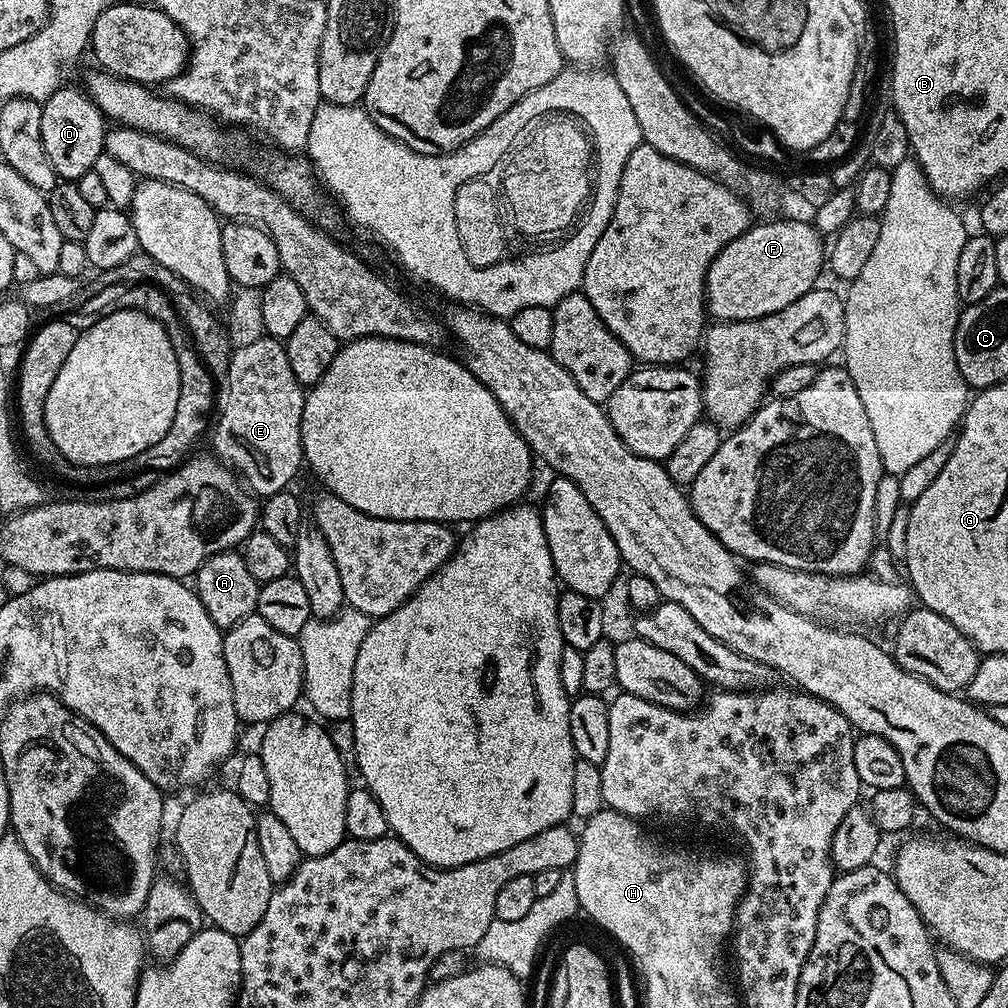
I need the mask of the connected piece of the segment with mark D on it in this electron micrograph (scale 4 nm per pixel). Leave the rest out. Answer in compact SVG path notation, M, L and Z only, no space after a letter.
M61 86L54 95L42 104L42 146L50 166L64 182L74 182L82 174L93 171L96 160L104 155L106 117L93 102L87 91Z

